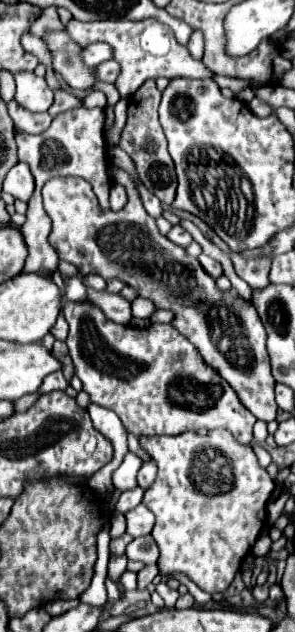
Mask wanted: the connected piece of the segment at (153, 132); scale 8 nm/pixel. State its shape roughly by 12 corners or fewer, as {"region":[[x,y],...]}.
{"region":[[148,80],[128,98],[120,148],[162,204],[176,196],[176,170]]}

